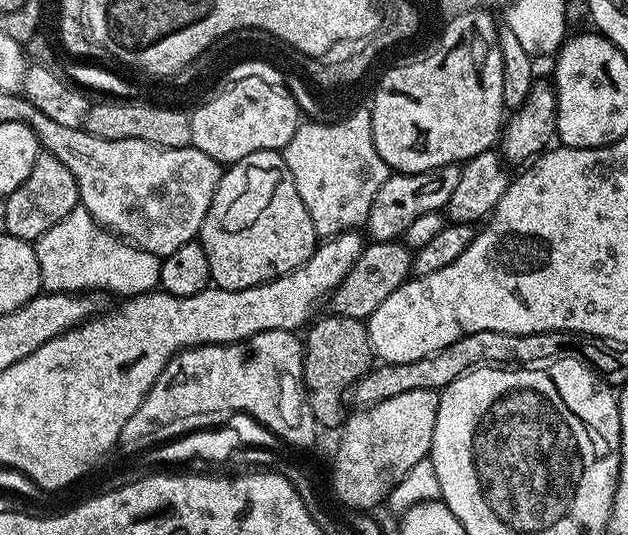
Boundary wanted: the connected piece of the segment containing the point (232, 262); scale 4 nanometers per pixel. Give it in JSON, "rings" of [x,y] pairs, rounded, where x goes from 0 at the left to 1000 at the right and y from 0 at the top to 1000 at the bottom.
{"rings":[[[444,282],[392,288],[392,295],[376,301],[352,327],[334,393],[318,426],[317,447],[334,490],[338,531],[346,538],[396,538],[443,520],[487,492],[506,454],[500,415],[470,353],[463,321]]]}

